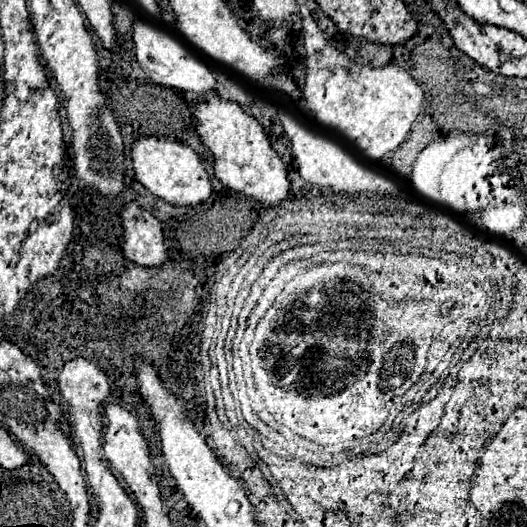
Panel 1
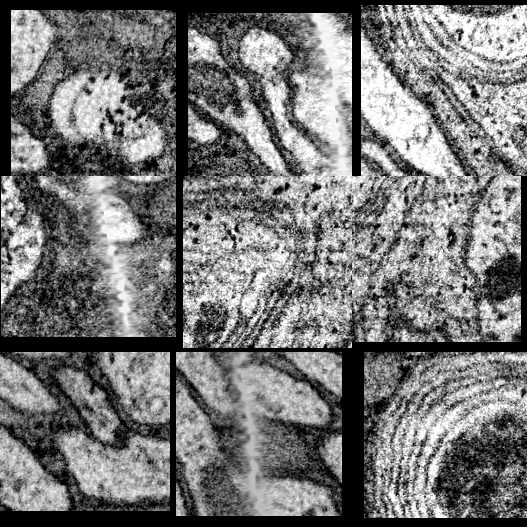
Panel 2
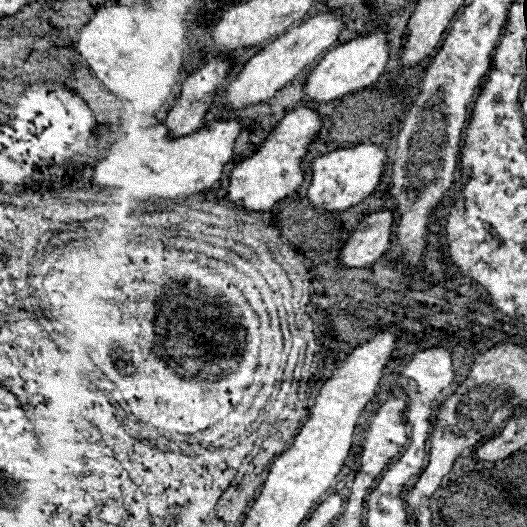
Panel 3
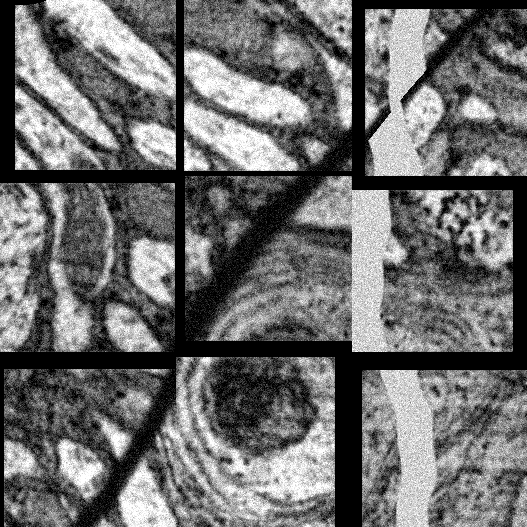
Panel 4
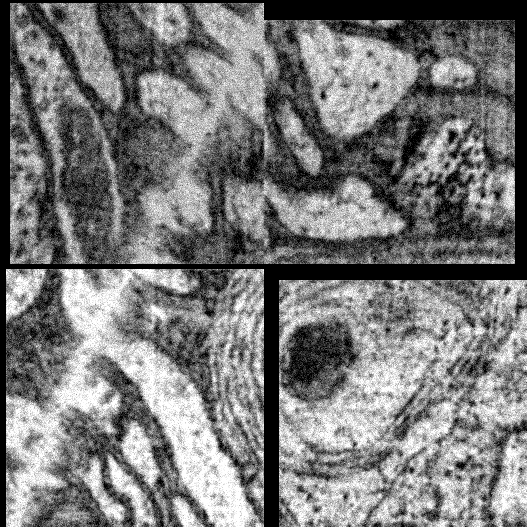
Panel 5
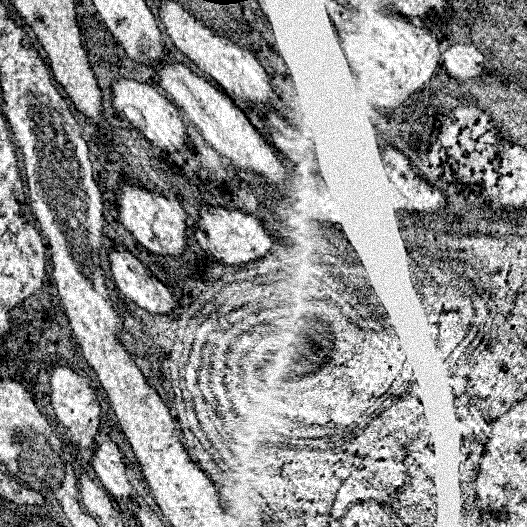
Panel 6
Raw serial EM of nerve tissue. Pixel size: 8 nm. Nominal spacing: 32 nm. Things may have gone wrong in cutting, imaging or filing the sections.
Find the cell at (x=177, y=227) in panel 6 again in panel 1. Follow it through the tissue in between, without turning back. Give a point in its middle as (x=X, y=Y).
(x=173, y=171)

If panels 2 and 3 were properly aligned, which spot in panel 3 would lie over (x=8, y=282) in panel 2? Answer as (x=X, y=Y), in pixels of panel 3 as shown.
(x=489, y=274)

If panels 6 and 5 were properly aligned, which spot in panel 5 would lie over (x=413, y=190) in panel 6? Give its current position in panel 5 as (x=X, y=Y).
(x=376, y=221)

